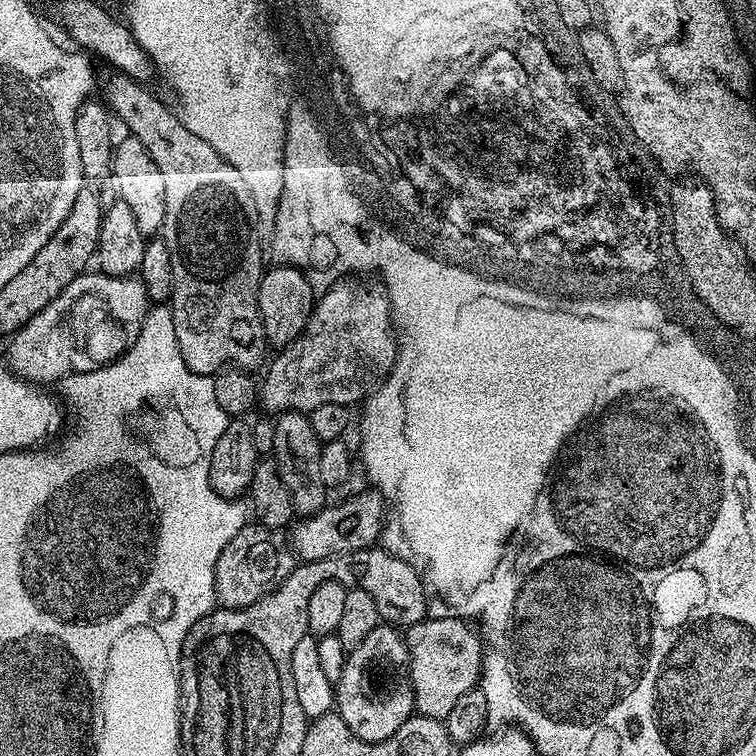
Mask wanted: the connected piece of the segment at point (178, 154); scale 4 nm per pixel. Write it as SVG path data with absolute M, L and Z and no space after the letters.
M112 74L112 77L104 84L104 96L102 100L110 109L113 117L117 121L120 120L128 127L127 131L142 142L142 146L146 146L150 150L150 158L154 158L154 162L158 166L158 170L162 170L162 183L166 190L166 218L162 229L162 239L166 246L166 251L170 253L170 270L172 271L172 299L170 301L170 309L174 322L174 338L178 342L178 350L182 354L182 358L186 362L186 366L191 372L197 372L200 376L212 376L221 371L225 366L231 366L236 370L253 370L260 363L263 365L264 351L270 348L264 327L262 326L262 318L260 317L260 307L258 306L258 294L260 293L260 277L265 271L266 264L260 261L260 236L258 231L256 215L256 204L252 201L250 190L246 190L246 182L242 182L242 174L238 174L238 170L234 166L230 166L230 162L223 160L214 150L214 146L210 146L210 142L206 142L202 138L198 138L198 134L194 134L194 130L190 130L184 125L183 119L175 111L172 112L148 89L141 81L131 80L130 77L123 74Z

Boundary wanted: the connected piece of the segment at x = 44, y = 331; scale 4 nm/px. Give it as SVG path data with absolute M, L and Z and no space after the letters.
M99 270L85 271L74 277L50 306L38 310L30 322L11 333L6 353L8 366L13 374L37 386L102 368L127 352L149 309L150 301L140 279L108 276Z

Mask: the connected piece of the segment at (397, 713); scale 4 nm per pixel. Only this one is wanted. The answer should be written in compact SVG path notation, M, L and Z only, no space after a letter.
M382 622L376 627L366 637L366 642L362 642L362 646L349 651L348 661L342 670L342 678L334 684L336 690L334 708L346 722L346 726L350 726L355 736L371 744L377 744L393 736L413 716L416 699L412 689L411 662L405 633L387 622Z

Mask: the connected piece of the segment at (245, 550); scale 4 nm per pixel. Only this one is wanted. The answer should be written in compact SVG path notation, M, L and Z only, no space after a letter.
M259 522L245 524L222 550L216 563L216 599L224 608L245 608L280 587L298 563L289 537Z

